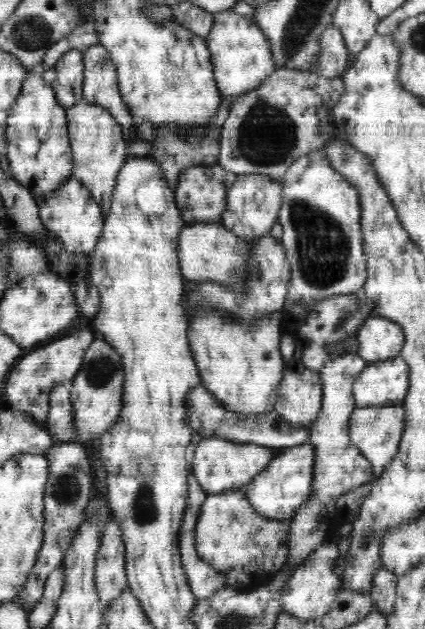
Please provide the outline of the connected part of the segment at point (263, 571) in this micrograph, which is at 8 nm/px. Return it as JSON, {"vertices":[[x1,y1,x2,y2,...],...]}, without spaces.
{"vertices":[[235,489,217,495,208,495,201,507,197,519,195,545,199,557,215,568,221,576,225,576,225,587,233,587,241,593,249,593,260,585,267,585,272,578,281,570,289,555,289,535,292,525,291,519,275,521,265,518,250,506,244,489]]}

